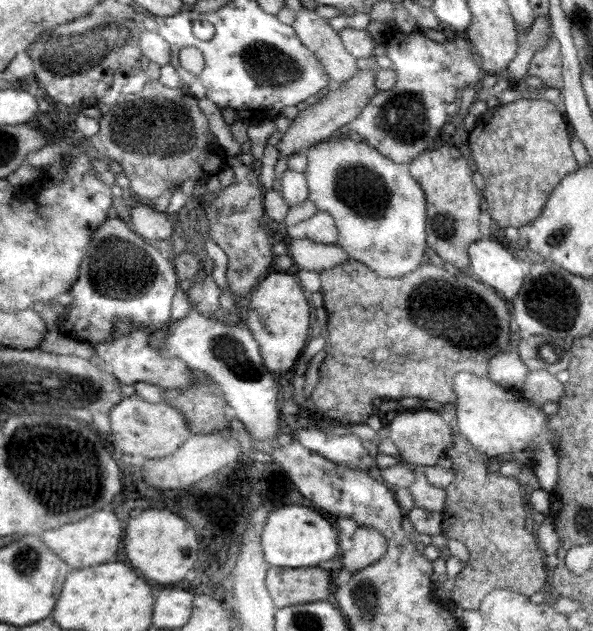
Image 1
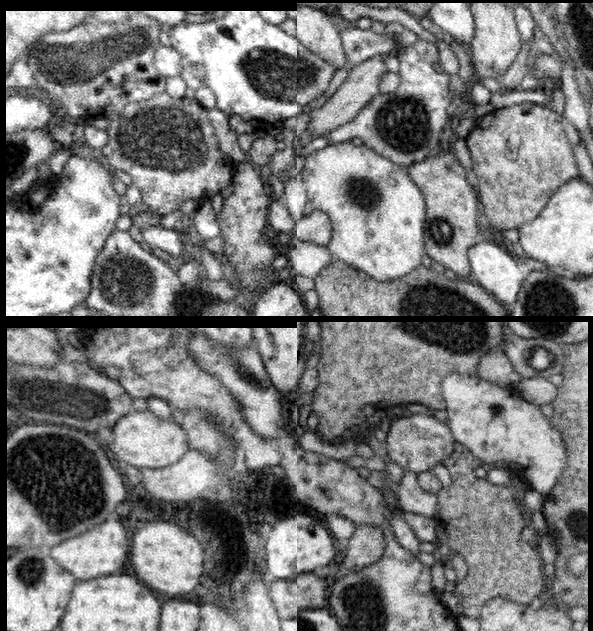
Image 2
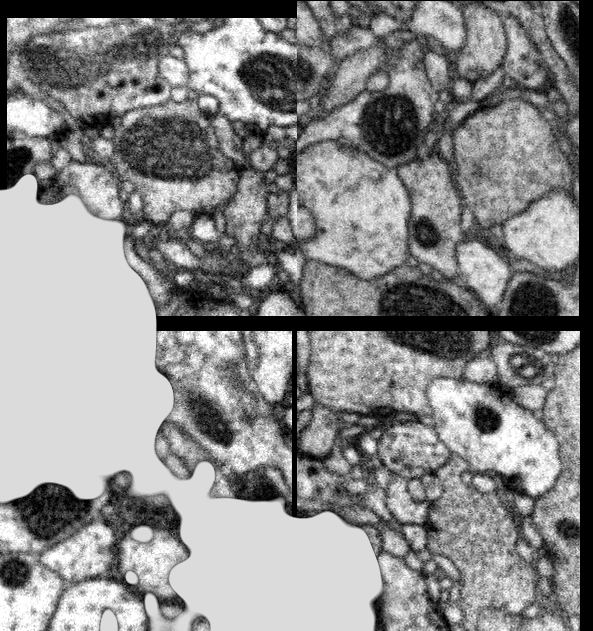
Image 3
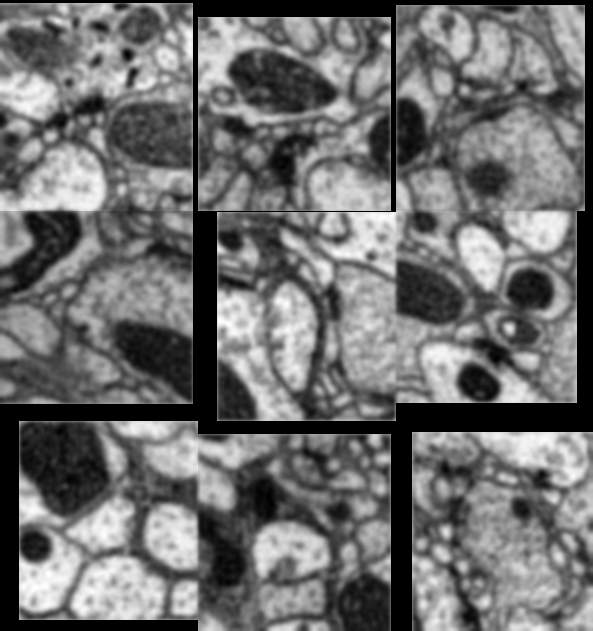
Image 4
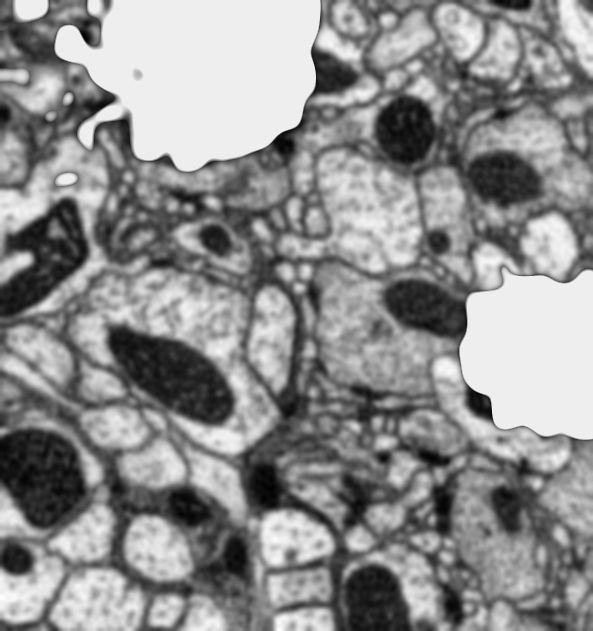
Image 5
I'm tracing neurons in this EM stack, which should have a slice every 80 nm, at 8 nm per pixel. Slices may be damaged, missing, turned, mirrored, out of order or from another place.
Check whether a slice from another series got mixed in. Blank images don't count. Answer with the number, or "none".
none

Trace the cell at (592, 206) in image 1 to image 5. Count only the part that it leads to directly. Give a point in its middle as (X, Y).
(548, 241)

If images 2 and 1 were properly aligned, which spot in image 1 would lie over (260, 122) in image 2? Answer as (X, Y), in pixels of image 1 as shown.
(255, 111)

